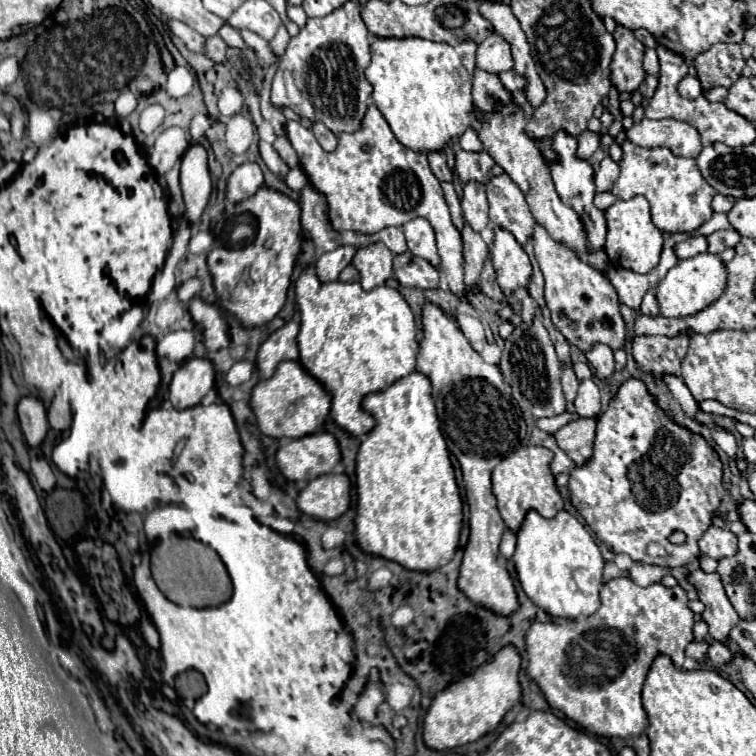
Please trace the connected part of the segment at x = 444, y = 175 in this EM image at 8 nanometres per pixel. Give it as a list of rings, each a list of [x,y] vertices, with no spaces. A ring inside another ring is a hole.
[[[427,153],[427,161],[429,161],[429,167],[433,171],[433,175],[437,179],[443,179],[443,181],[451,181],[451,171],[445,163],[445,153]]]

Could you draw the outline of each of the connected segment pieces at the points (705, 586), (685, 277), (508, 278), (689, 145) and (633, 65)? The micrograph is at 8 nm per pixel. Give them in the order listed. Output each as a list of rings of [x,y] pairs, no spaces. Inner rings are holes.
[[[693,569],[687,575],[687,581],[697,589],[697,597],[705,605],[703,621],[709,625],[709,637],[725,645],[729,631],[739,623],[739,615],[727,599],[719,575],[705,573],[703,569]]]
[[[701,253],[691,259],[683,259],[669,269],[669,273],[663,277],[663,281],[657,287],[655,297],[659,301],[661,315],[673,317],[673,319],[691,317],[703,311],[705,307],[709,307],[711,303],[715,303],[723,295],[725,283],[727,283],[727,269],[725,269],[725,263],[719,259],[719,255]]]
[[[495,229],[491,259],[497,273],[497,283],[501,285],[505,295],[517,291],[519,287],[527,287],[531,277],[531,263],[523,247],[509,231]]]
[[[643,117],[639,123],[633,123],[625,135],[639,147],[667,147],[679,157],[697,157],[703,149],[697,129],[677,119],[653,121]]]
[[[623,25],[615,27],[613,39],[617,49],[611,59],[611,85],[617,87],[617,91],[635,91],[647,75],[643,69],[645,45],[637,41],[633,31]]]

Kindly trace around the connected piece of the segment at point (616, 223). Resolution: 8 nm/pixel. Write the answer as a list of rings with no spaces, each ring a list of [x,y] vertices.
[[[641,195],[629,199],[629,201],[617,199],[605,211],[605,219],[607,219],[605,251],[611,259],[611,263],[617,267],[631,269],[635,273],[649,273],[659,263],[659,255],[663,249],[663,235],[651,221],[647,199]]]

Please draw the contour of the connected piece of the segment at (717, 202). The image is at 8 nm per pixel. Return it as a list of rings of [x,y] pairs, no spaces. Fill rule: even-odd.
[[[717,195],[717,197],[713,199],[711,207],[713,207],[713,211],[717,211],[717,213],[729,213],[729,211],[731,211],[731,207],[733,207],[733,203],[735,203],[735,199],[733,199],[733,197]]]

